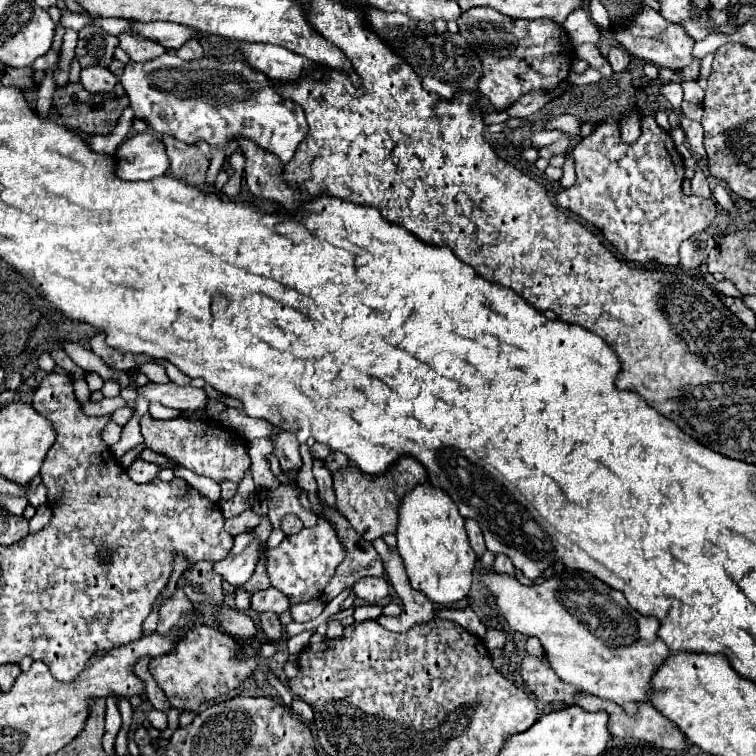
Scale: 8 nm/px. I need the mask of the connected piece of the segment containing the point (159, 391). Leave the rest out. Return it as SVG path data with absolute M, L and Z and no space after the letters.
M148 383L144 385L142 393L146 395L148 401L160 401L166 407L174 407L180 411L206 411L208 405L208 395L204 389L196 389L192 385L176 385L176 383L166 383L166 385L156 385Z

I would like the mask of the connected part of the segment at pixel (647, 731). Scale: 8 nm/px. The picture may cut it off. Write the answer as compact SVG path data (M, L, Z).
M576 693L576 705L580 705L582 709L586 711L606 711L610 715L608 719L608 731L614 735L614 737L624 737L624 739L640 739L640 741L646 741L650 745L656 745L656 747L664 747L664 749L684 749L686 743L684 743L684 735L664 717L660 715L652 705L648 703L636 703L638 711L636 715L628 717L622 709L618 709L618 705L612 705L612 701L600 701L598 697L592 697L588 693Z

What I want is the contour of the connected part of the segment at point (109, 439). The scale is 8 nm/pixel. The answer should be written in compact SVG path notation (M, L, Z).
M110 421L110 423L104 427L104 431L102 431L102 439L106 441L106 445L114 445L114 443L120 439L120 433L122 433L122 427Z

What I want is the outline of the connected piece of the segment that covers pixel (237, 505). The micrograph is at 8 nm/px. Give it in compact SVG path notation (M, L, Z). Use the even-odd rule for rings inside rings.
M246 471L244 481L238 485L234 499L220 501L220 511L224 513L224 517L234 517L244 509L248 509L252 505L252 499L254 499L254 481L250 477L250 471Z

